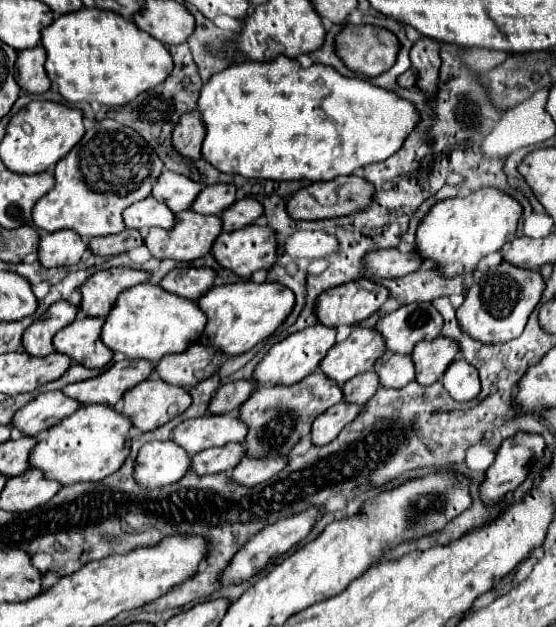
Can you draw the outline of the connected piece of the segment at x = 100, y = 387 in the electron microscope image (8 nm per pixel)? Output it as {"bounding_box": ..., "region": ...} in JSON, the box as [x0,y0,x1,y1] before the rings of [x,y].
{"bounding_box":[61,359,153,407],"region":[[[141,359],[141,361],[117,361],[107,371],[103,371],[97,377],[65,385],[61,391],[63,395],[79,401],[81,405],[87,403],[101,403],[117,407],[121,403],[121,397],[129,387],[135,387],[137,383],[149,379],[149,371],[153,371],[153,363]]]}

